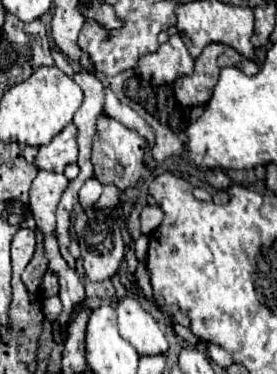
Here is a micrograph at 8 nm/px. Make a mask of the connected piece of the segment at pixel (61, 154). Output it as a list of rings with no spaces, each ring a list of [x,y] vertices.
[[[64,127],[48,145],[42,145],[34,165],[44,171],[62,173],[66,165],[78,161],[78,147],[76,147],[76,127]]]

